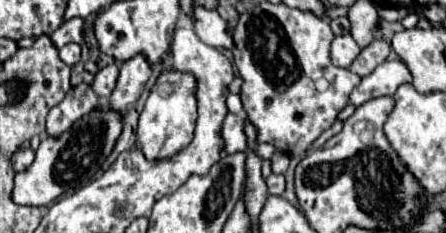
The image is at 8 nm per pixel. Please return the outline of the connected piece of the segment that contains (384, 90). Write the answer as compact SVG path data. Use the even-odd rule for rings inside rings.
M386 60L380 64L370 76L362 78L360 86L356 86L350 94L350 104L360 106L372 98L394 96L400 84L410 84L412 74L402 60Z

